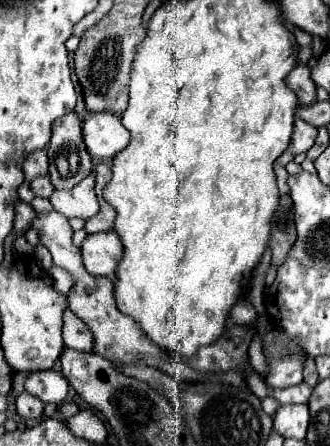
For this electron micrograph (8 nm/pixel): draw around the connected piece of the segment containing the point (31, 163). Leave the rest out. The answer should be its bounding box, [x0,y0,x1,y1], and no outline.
[22,148,47,182]

